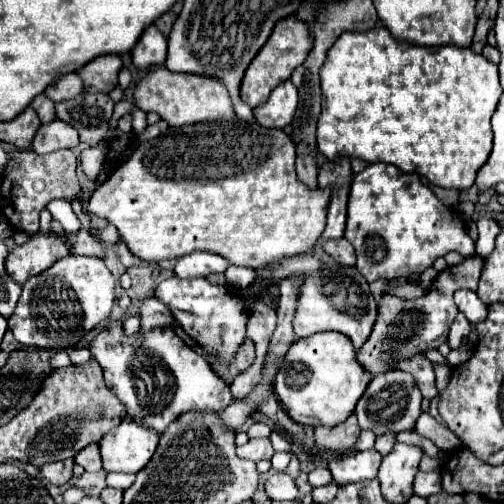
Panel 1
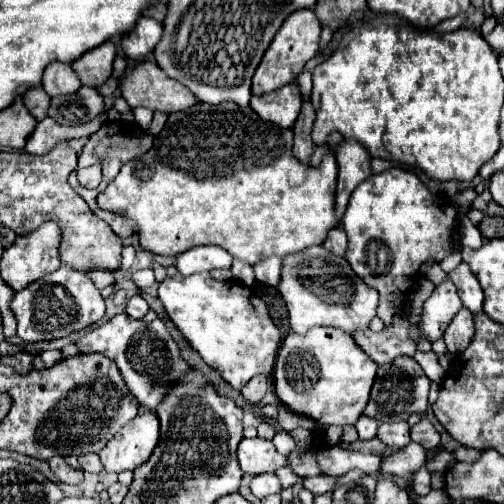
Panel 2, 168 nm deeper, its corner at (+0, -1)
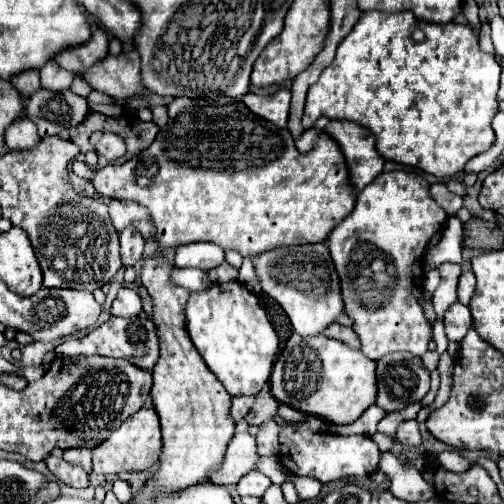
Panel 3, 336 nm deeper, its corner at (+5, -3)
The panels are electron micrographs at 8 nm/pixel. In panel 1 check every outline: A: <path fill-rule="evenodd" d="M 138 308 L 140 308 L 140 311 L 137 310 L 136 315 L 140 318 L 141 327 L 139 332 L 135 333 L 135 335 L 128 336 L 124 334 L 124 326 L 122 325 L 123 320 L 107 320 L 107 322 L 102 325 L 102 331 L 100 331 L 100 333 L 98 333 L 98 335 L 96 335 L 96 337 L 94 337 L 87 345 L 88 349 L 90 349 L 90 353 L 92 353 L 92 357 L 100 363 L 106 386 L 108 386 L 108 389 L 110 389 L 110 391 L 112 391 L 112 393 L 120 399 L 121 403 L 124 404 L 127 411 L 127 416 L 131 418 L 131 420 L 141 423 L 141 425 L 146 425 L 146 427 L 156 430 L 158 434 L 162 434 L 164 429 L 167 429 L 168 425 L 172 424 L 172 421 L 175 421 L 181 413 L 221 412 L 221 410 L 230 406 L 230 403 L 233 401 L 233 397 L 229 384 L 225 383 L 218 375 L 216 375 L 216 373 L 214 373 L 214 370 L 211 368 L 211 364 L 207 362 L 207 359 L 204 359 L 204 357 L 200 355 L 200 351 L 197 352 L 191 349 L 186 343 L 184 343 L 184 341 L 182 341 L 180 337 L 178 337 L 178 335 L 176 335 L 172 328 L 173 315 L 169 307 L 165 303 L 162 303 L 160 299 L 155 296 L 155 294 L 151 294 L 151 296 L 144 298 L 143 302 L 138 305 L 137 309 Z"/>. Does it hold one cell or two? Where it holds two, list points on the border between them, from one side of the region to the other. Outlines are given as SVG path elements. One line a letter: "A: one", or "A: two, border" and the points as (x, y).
A: two, border (171, 328), (156, 327), (151, 331), (139, 332)

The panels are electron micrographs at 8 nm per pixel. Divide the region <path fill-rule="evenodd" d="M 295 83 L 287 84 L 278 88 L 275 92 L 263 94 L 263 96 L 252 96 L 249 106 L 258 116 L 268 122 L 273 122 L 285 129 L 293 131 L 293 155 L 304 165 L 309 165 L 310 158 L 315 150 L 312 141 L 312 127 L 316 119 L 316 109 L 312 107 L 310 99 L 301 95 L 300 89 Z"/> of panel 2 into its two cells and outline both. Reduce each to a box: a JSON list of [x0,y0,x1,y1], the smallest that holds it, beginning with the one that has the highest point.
[[249,83,303,129],[291,97,316,165]]

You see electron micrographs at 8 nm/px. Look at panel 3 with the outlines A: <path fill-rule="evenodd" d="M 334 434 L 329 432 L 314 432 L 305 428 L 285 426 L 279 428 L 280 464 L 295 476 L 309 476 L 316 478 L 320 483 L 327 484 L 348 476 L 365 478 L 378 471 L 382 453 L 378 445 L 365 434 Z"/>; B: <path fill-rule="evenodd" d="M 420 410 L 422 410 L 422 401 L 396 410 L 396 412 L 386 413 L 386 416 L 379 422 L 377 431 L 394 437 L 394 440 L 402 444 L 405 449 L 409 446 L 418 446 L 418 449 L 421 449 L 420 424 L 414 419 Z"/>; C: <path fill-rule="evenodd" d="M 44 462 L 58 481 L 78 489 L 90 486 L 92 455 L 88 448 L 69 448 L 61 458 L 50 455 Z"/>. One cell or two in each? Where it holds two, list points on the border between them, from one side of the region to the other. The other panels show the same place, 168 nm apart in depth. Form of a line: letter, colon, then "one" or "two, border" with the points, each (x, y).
A: one
B: two, border (413, 419), (410, 418), (402, 421), (396, 427), (394, 437)
C: two, border (61, 457), (70, 463), (80, 465), (88, 473)

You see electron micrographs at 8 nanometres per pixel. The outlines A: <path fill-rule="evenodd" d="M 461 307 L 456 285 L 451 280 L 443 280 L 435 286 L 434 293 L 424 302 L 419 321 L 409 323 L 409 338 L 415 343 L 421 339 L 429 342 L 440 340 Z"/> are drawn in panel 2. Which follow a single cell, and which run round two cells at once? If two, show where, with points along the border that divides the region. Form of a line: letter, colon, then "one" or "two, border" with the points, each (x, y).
A: one

